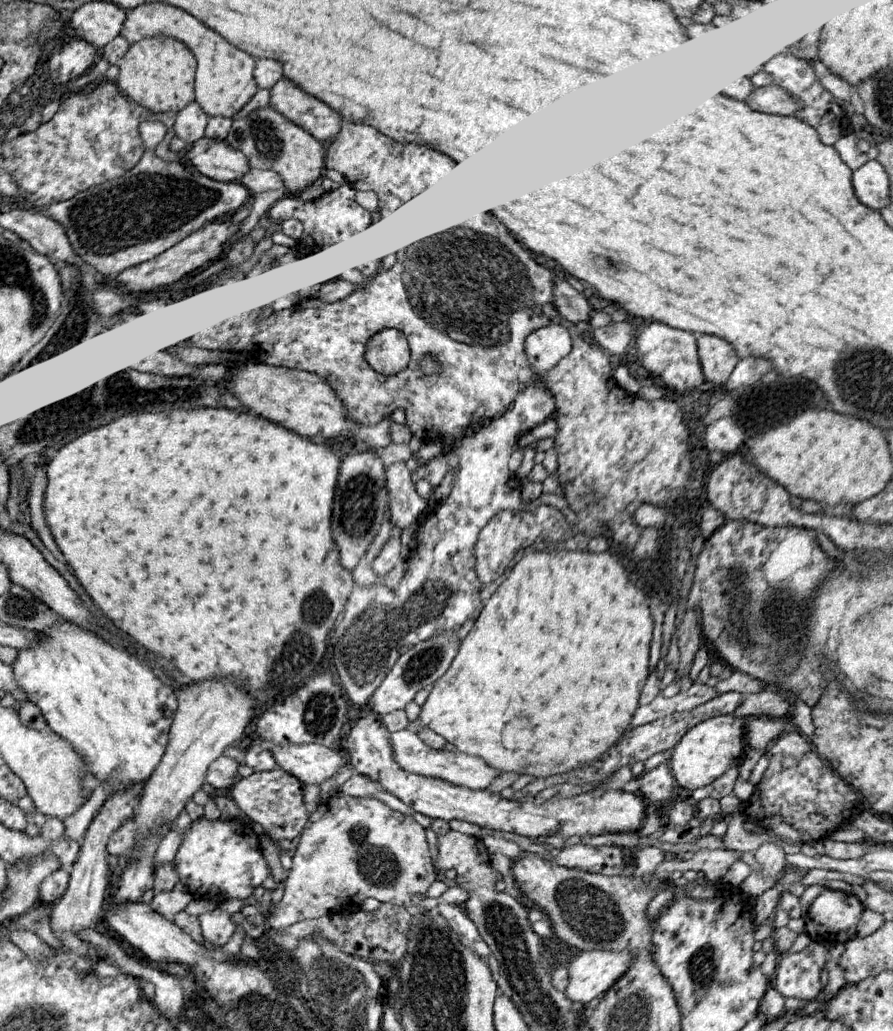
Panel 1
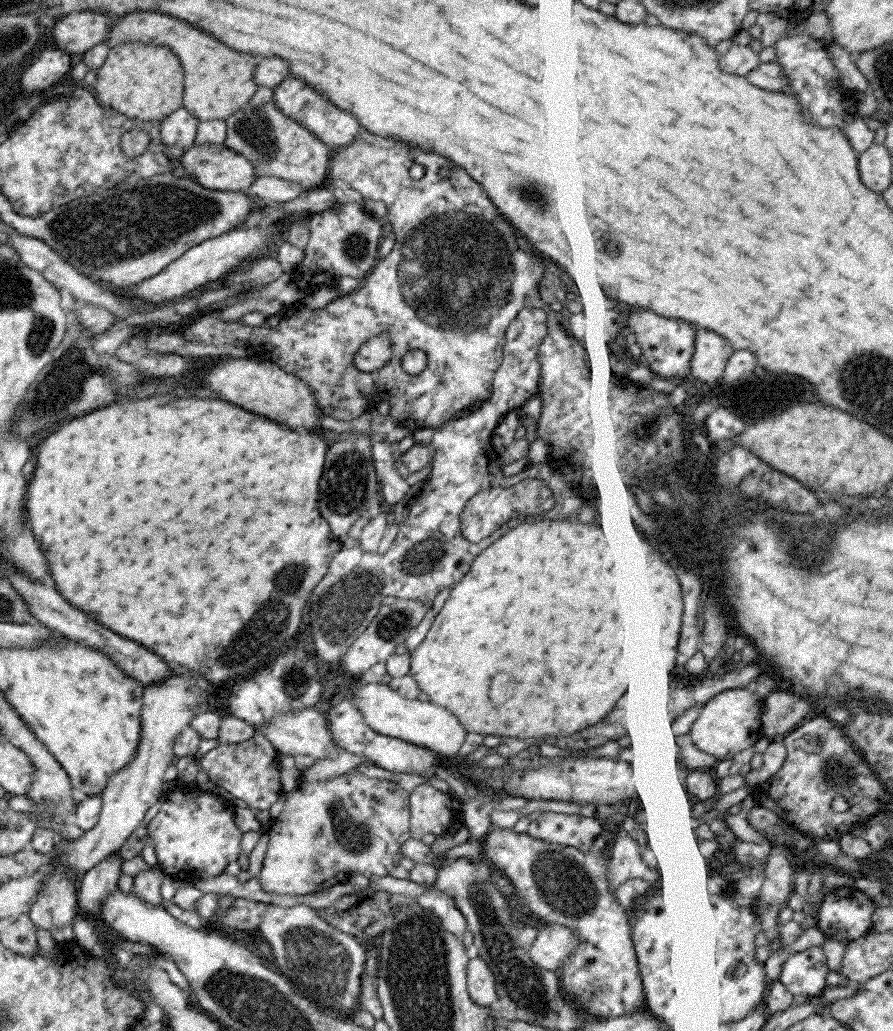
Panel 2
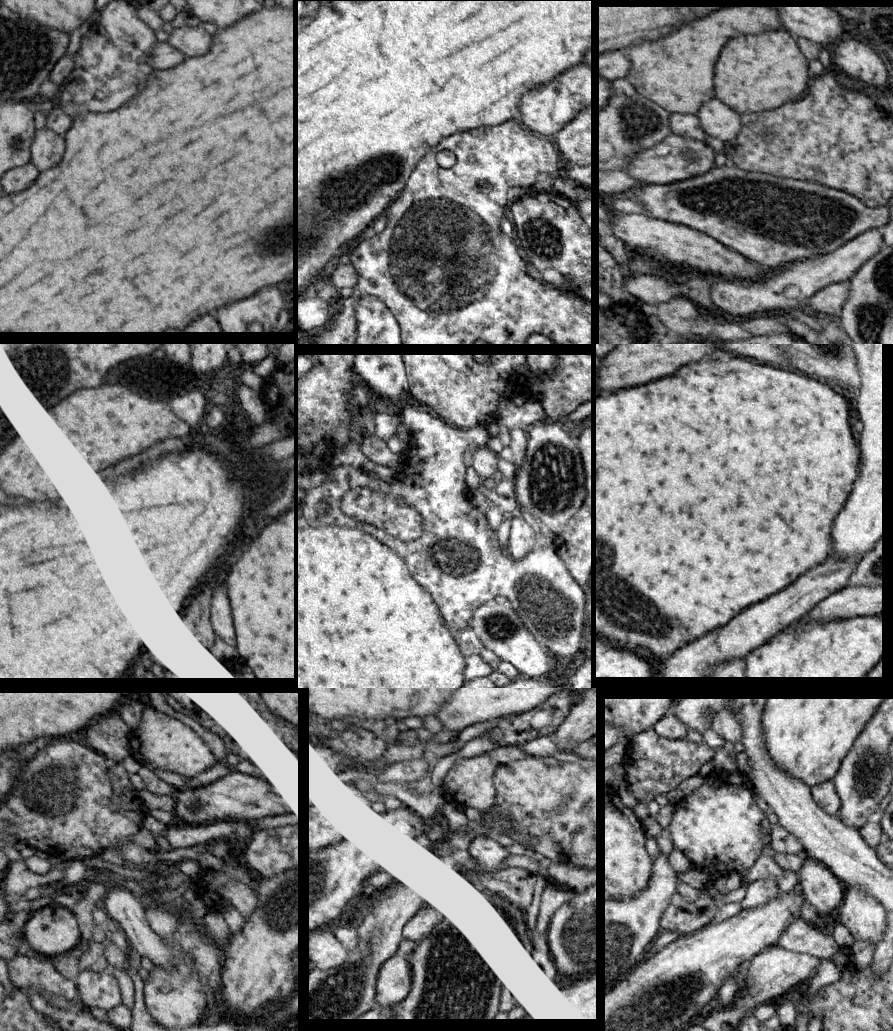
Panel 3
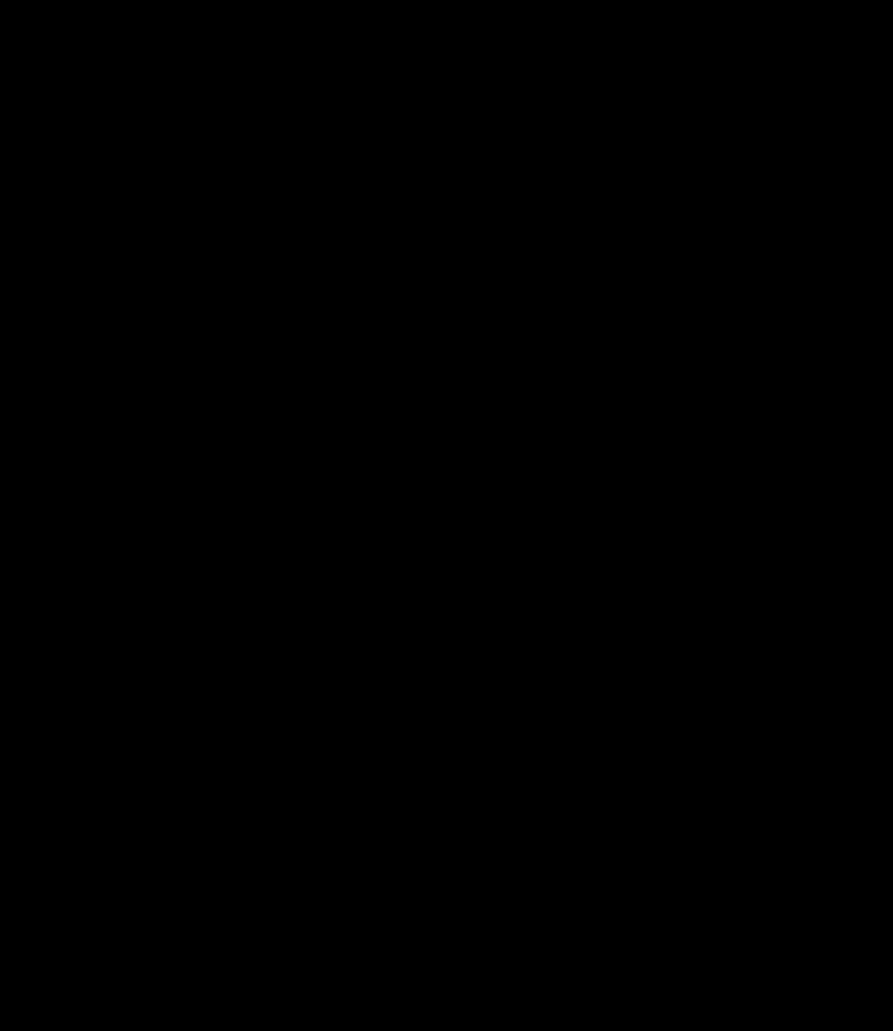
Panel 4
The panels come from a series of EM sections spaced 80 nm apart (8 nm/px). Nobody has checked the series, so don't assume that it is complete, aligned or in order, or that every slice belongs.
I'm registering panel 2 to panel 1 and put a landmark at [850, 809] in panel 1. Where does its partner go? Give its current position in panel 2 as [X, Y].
[867, 798]

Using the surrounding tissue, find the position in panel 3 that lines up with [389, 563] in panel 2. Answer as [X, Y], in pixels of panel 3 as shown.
[503, 562]

